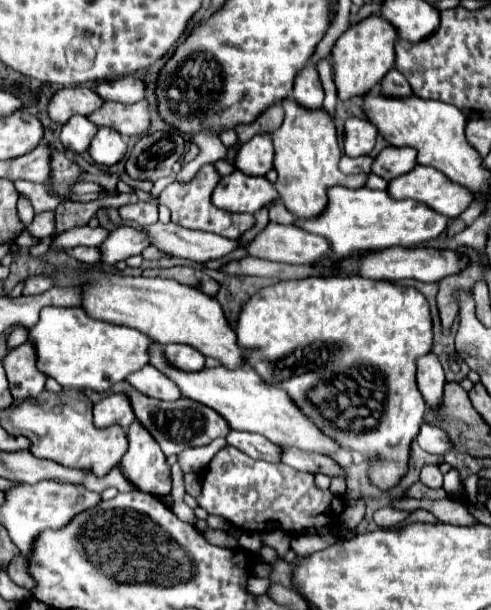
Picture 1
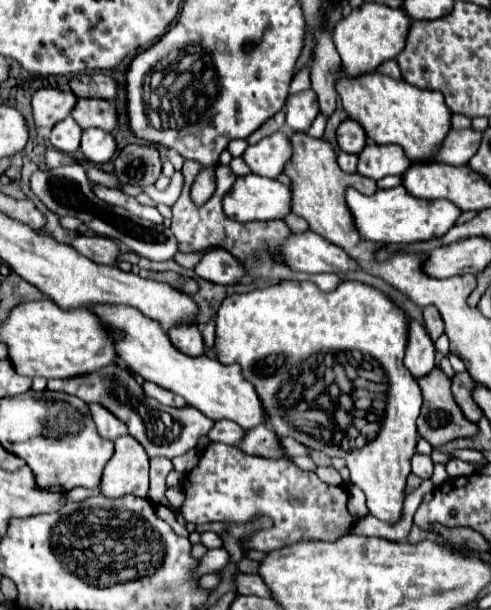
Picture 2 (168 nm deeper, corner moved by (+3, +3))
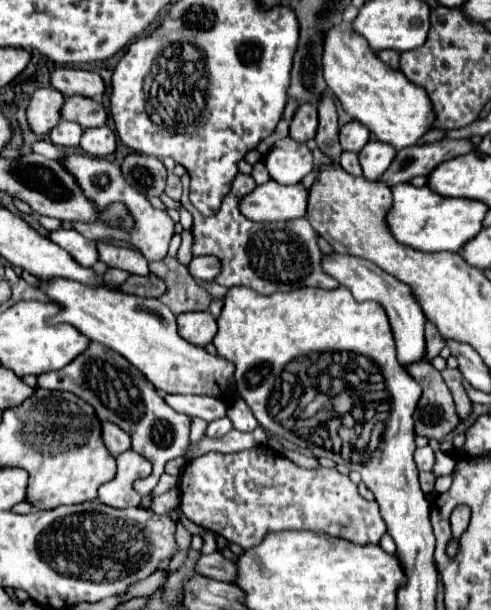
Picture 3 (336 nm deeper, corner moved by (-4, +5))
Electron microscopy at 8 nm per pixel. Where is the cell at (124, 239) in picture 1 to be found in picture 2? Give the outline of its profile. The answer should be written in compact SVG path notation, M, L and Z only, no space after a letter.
M78 236L70 242L70 246L98 264L112 264L118 258L116 242L106 240L104 236Z

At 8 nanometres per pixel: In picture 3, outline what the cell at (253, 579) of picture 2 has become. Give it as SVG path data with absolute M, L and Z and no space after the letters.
M213 552L209 556L201 556L197 564L197 572L221 580L221 582L235 582L237 580L237 564L233 560L227 560L221 552Z

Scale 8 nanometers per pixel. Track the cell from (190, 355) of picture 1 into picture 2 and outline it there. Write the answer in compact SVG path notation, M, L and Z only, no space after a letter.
M178 324L178 326L170 328L168 336L178 346L180 352L186 352L190 356L202 356L204 354L202 334L200 334L200 328L196 324Z

